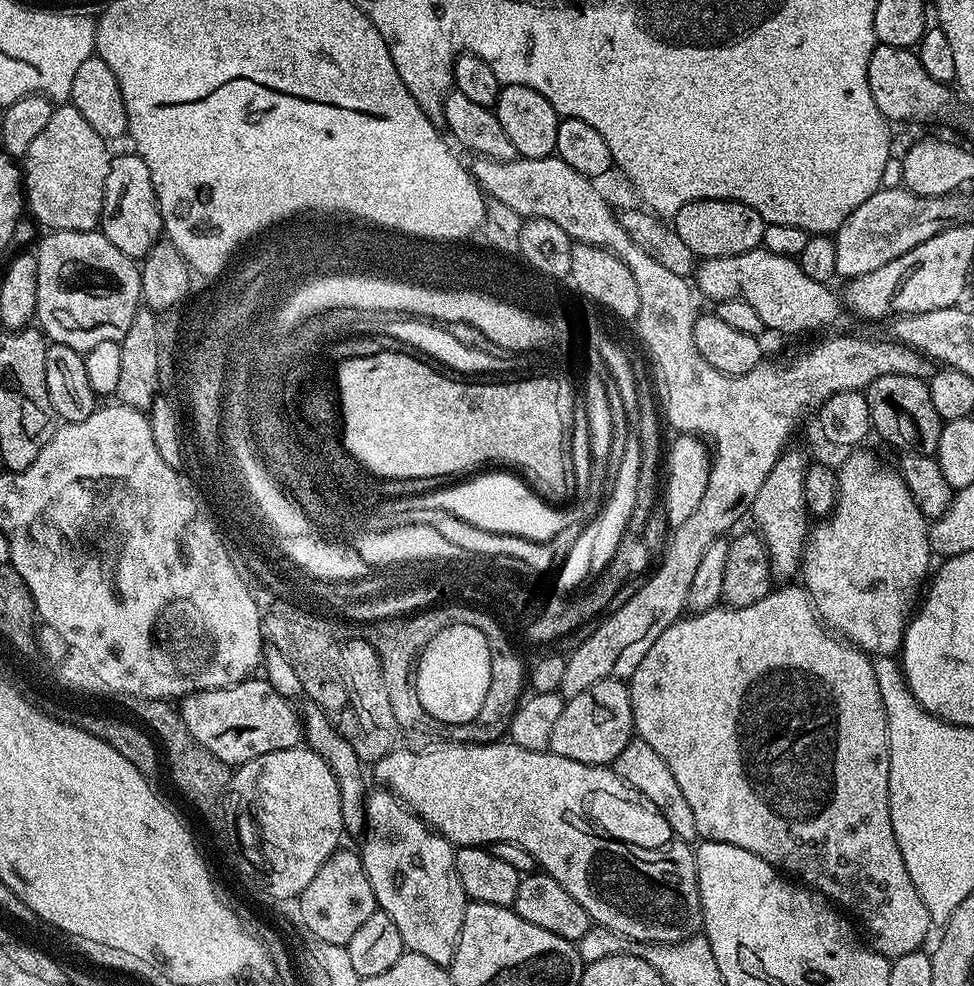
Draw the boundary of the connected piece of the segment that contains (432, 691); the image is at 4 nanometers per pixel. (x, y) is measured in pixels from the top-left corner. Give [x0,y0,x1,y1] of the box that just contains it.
[415,625,490,726]

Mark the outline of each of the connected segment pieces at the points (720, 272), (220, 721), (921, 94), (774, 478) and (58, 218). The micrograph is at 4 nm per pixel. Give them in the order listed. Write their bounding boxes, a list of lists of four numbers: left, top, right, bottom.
[[694,247,842,338],[178,678,302,766],[868,43,953,122],[751,446,810,582],[22,102,112,232]]

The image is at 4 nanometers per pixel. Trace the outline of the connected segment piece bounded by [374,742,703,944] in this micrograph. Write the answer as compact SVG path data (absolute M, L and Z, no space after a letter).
M495 742L489 744L462 744L449 743L449 748L438 748L432 746L427 751L409 750L410 752L397 752L397 750L388 751L387 754L377 760L374 764L376 769L377 785L383 786L387 791L395 794L399 800L404 801L406 807L411 812L415 812L429 828L445 836L453 846L462 848L478 848L481 846L491 846L497 842L510 842L511 844L520 844L522 850L526 850L532 855L533 861L549 876L553 876L560 885L570 894L570 898L578 898L582 910L588 912L588 916L595 923L603 928L614 930L626 938L641 940L647 944L677 944L683 940L689 940L697 935L703 929L703 916L701 914L701 898L697 890L697 868L693 845L683 840L673 838L668 845L661 846L658 850L650 852L640 852L640 848L623 845L620 840L610 838L603 832L598 825L593 824L588 812L584 812L584 804L580 804L580 796L584 792L596 792L596 784L608 784L612 776L608 773L612 770L608 766L593 766L583 764L574 758L562 758L554 754L551 750L546 752L531 752L522 750L522 746L511 742Z

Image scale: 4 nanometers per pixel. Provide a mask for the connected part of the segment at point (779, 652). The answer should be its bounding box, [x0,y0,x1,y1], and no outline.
[628,586,934,958]

